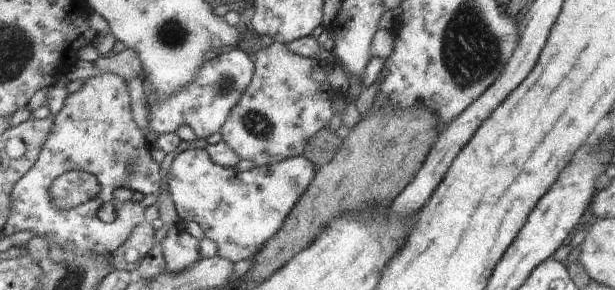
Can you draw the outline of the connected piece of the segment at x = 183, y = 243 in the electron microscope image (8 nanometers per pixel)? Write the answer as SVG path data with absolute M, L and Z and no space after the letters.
M176 224L168 227L168 233L161 242L161 246L166 269L171 272L180 273L203 259L199 253L199 247L201 247L199 240Z

